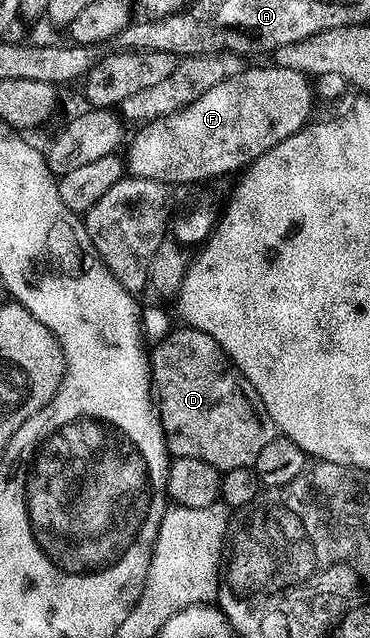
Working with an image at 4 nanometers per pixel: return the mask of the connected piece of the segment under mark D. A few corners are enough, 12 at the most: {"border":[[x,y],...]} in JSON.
{"border":[[208,333],[153,344],[173,458],[253,465],[274,422]]}

